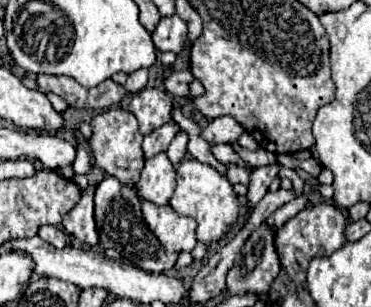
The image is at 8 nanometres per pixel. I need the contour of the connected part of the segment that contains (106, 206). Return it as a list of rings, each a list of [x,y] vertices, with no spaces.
[[[109,176],[95,188],[95,222],[101,240],[109,240],[109,246],[119,250],[123,260],[137,264],[137,268],[149,274],[163,274],[171,270],[179,258],[177,252],[167,252],[161,242],[149,232],[143,216],[141,216],[141,202],[133,188],[127,188],[117,178]]]

